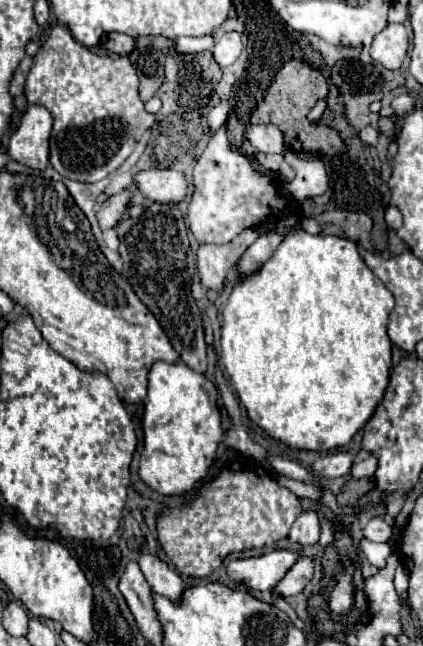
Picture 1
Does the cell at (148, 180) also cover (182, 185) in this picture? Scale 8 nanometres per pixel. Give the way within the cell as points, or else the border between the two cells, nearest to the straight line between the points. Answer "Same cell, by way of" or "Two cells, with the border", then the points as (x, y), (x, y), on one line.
Same cell, by way of (163, 191)

